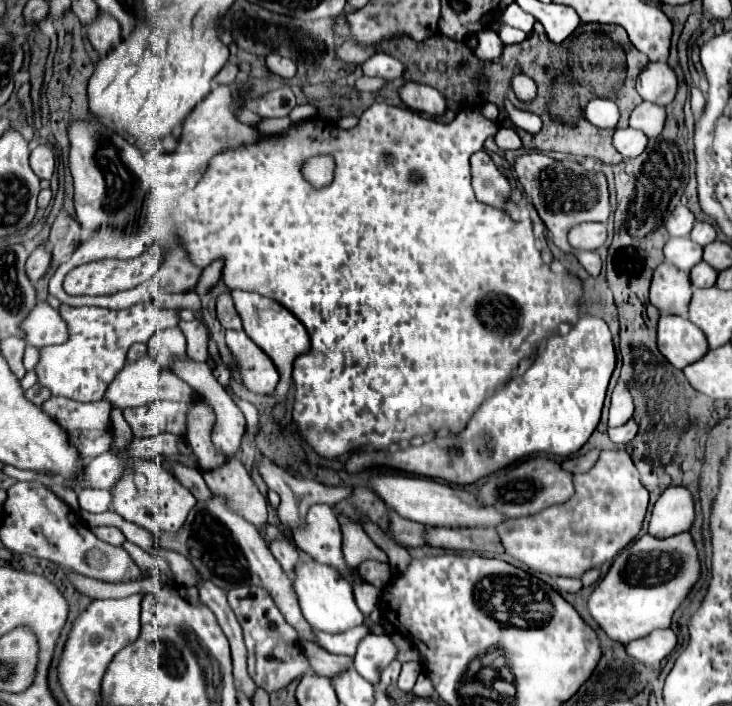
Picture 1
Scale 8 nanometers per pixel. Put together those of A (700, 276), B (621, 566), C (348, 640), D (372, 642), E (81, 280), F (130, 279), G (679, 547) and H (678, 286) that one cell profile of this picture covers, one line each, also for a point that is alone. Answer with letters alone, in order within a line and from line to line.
A
B G
C
D
E F
H

